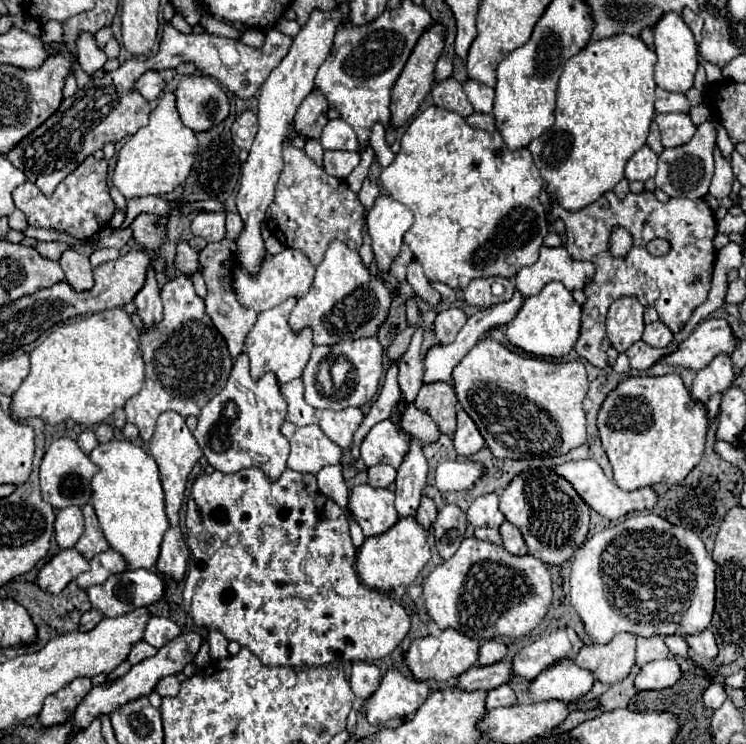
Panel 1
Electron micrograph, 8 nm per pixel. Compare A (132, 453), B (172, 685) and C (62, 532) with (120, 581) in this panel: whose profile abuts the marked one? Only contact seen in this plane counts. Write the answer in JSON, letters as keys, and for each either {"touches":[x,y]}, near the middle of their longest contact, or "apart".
{"A":{"touches":[141,567]},"B":"apart","C":"apart"}

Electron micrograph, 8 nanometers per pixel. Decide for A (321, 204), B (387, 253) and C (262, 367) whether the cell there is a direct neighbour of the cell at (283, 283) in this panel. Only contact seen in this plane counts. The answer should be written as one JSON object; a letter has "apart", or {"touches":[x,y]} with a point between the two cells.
{"A":{"touches":[302,252]},"B":"apart","C":{"touches":[278,304]}}

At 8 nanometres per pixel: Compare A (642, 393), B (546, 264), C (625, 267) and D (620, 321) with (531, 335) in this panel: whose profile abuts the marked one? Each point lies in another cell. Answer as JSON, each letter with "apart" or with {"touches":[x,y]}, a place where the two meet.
{"A":"apart","B":{"touches":[546,284]},"C":{"touches":[580,327]},"D":"apart"}

